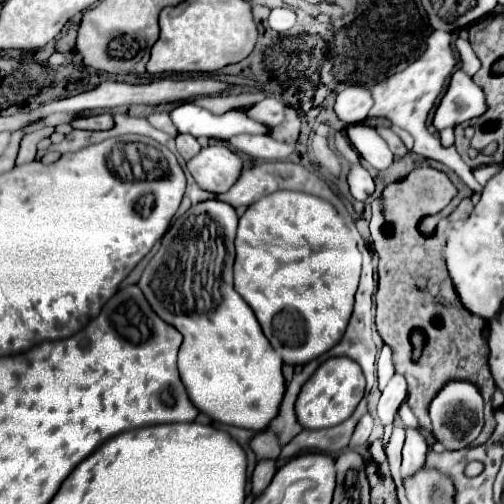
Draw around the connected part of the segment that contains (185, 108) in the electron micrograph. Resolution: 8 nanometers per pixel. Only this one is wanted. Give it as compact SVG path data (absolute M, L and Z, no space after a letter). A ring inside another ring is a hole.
M193 102L179 104L171 110L171 120L181 134L191 134L195 138L219 138L229 140L233 134L263 134L269 132L255 120L247 120L243 110L231 110L223 116L207 116L207 110L195 106Z

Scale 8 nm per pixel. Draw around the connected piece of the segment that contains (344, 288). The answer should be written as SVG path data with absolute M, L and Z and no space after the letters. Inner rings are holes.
M291 190L263 196L263 200L251 204L239 218L235 248L235 290L251 306L263 334L285 364L307 364L341 340L353 312L353 296L361 274L361 252L343 218L327 200Z

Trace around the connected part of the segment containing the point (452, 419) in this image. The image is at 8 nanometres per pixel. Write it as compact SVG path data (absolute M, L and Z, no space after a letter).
M467 380L447 382L429 404L429 418L433 426L433 438L437 444L443 444L445 450L467 448L483 428L483 398L479 388Z

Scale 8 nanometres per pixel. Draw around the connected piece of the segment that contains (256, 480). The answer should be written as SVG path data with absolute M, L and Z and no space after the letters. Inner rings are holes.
M263 458L263 460L257 460L257 466L251 474L251 490L253 490L253 496L259 496L257 492L263 492L263 488L267 488L267 484L271 482L271 476L277 472L277 462L275 460L269 460L269 458Z

